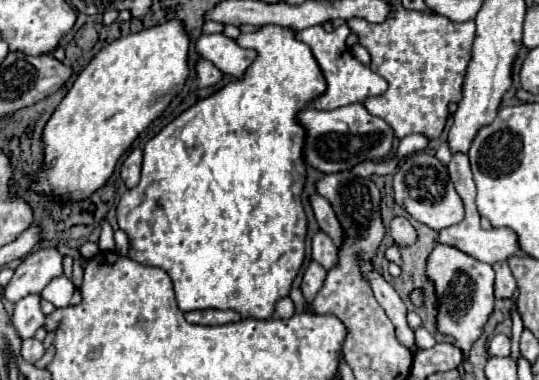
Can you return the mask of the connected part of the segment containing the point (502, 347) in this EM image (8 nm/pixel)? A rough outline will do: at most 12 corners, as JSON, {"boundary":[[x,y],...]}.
{"boundary":[[502,333],[490,339],[488,347],[494,357],[510,355],[510,339]]}

